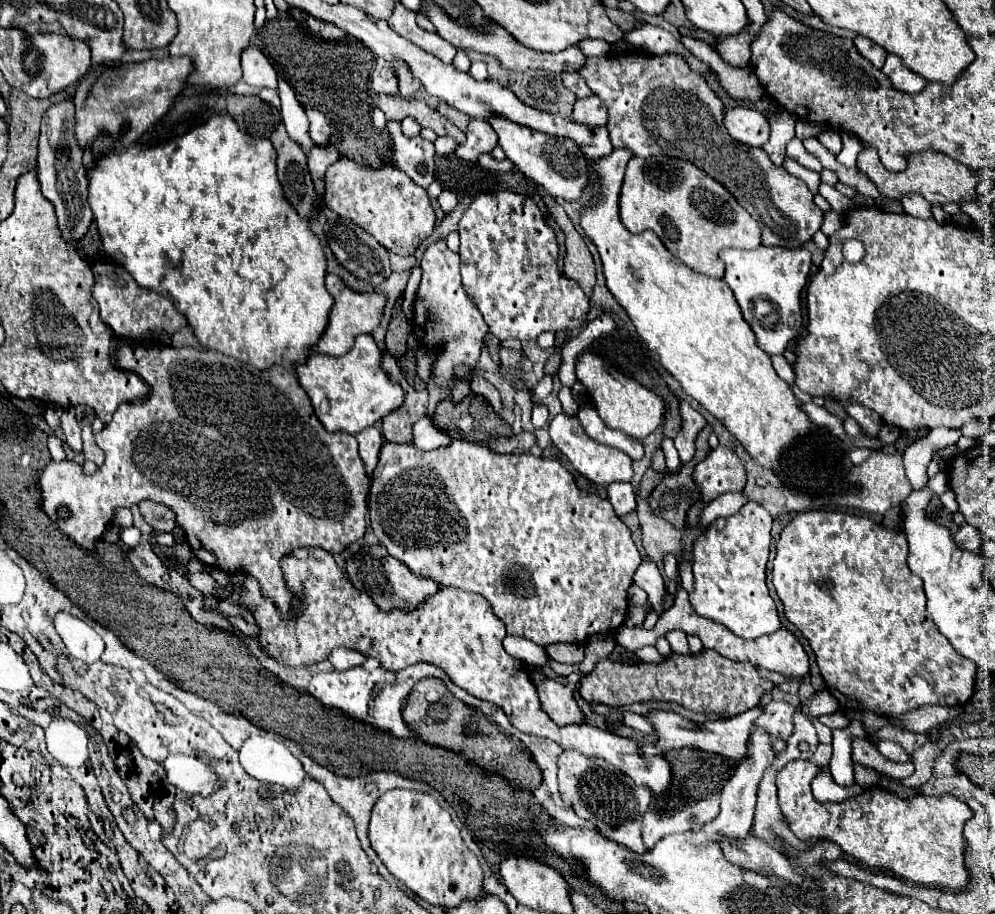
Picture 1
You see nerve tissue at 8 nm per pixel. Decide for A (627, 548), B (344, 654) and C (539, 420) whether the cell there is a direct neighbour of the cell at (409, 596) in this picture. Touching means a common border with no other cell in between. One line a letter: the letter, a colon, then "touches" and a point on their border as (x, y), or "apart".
A: touches (409, 567)
B: apart
C: apart

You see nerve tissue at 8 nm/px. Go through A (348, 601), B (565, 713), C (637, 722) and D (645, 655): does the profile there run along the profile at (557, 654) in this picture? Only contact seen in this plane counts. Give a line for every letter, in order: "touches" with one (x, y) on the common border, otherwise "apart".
A: apart
B: apart
C: apart
D: apart

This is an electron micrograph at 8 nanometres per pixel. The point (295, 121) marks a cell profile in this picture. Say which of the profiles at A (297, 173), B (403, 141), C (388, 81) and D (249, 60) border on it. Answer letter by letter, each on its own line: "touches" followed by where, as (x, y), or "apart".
A: touches (293, 138)
B: apart
C: apart
D: touches (277, 83)

